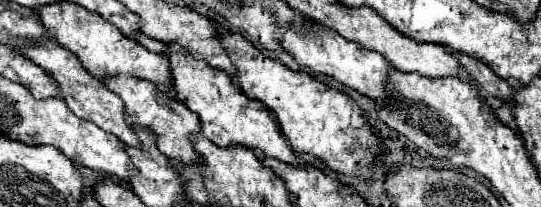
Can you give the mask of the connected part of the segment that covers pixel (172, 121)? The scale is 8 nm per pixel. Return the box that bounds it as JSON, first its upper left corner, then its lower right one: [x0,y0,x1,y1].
[102,75,204,165]

